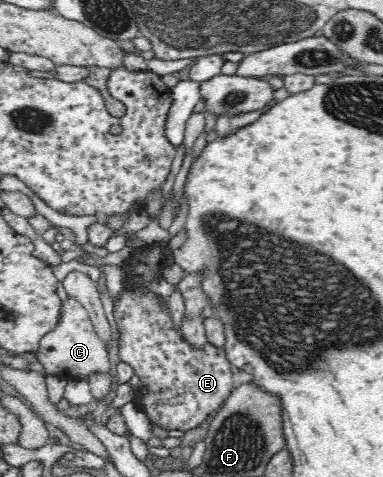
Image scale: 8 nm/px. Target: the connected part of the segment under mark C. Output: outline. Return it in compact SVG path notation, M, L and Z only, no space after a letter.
M69 296L68 300L63 302L63 316L57 327L40 341L36 359L42 364L46 375L67 379L90 376L92 373L109 376L110 359L106 350L103 341L94 330L88 310L76 298Z

